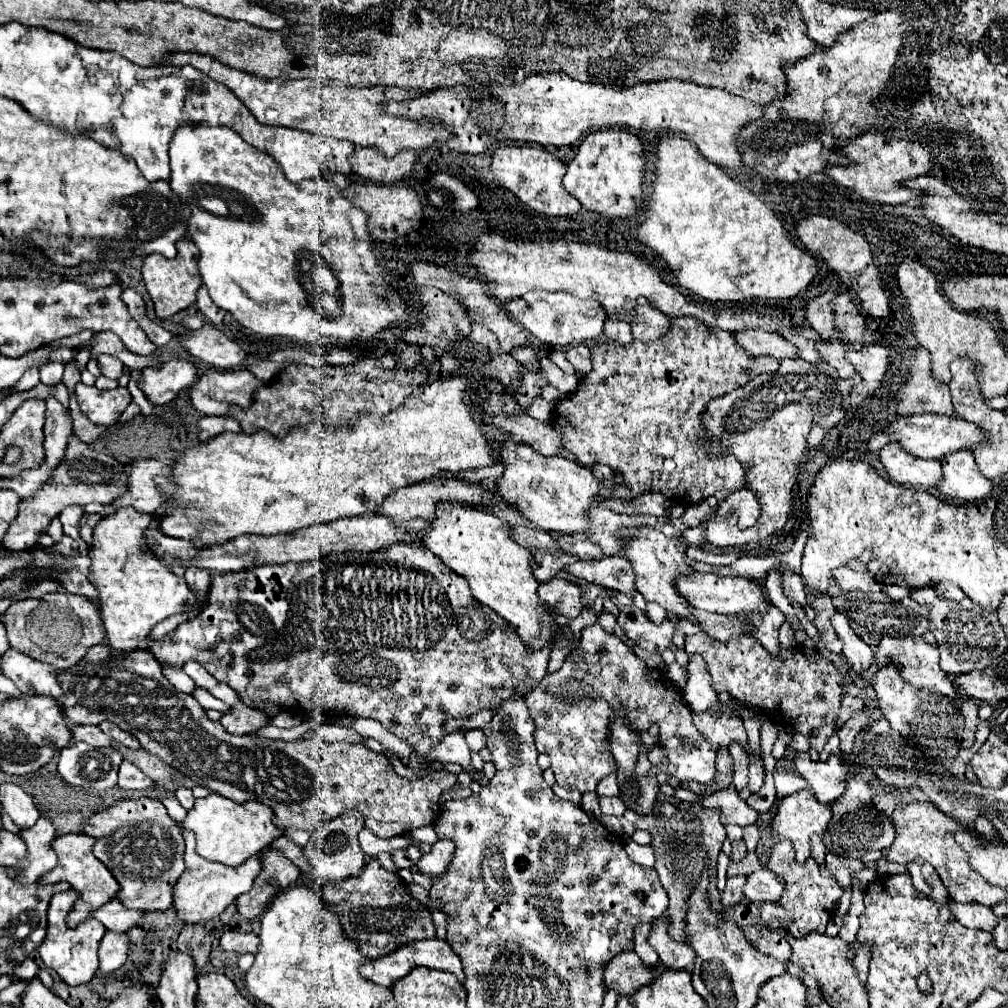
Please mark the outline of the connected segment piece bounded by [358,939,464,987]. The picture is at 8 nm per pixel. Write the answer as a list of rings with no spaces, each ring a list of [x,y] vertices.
[[[424,939],[424,941],[410,941],[402,947],[398,947],[396,951],[380,957],[380,959],[374,959],[374,961],[368,961],[364,963],[358,971],[364,979],[376,983],[376,985],[382,985],[382,987],[390,987],[396,979],[408,975],[414,967],[430,967],[430,969],[438,969],[438,971],[448,971],[448,973],[454,973],[460,983],[464,981],[464,971],[462,971],[462,961],[460,957],[452,951],[452,947],[446,943],[446,941],[440,941],[440,939]]]

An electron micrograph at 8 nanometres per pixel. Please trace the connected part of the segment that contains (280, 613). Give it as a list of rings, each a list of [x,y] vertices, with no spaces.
[[[394,543],[386,549],[378,549],[372,553],[340,553],[338,561],[328,563],[324,557],[318,561],[306,561],[304,565],[262,565],[254,567],[242,573],[214,573],[210,581],[210,591],[208,591],[208,601],[200,615],[194,619],[178,625],[178,629],[164,637],[162,643],[150,643],[154,657],[162,665],[170,667],[182,667],[188,659],[194,659],[200,663],[212,677],[218,681],[230,685],[242,699],[242,703],[274,703],[284,709],[312,709],[319,712],[333,715],[352,715],[352,717],[370,717],[380,721],[390,733],[396,737],[408,741],[418,755],[424,755],[430,751],[432,745],[436,745],[444,733],[442,733],[442,723],[450,717],[470,717],[480,709],[496,709],[502,701],[512,697],[512,691],[518,691],[526,695],[532,683],[538,683],[546,675],[546,665],[550,659],[552,645],[546,645],[540,651],[530,651],[528,645],[516,637],[516,631],[500,619],[490,607],[480,605],[474,601],[470,595],[468,583],[452,573],[442,561],[428,549],[410,545],[410,543]]]

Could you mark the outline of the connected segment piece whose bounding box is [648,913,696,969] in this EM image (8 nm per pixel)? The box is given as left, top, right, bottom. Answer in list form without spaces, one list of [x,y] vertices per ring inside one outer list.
[[[668,913],[660,915],[652,927],[652,933],[648,937],[648,943],[658,951],[660,961],[668,967],[668,969],[688,969],[686,965],[690,965],[696,957],[696,951],[686,945],[686,943],[676,943],[674,939],[670,939],[668,935]]]

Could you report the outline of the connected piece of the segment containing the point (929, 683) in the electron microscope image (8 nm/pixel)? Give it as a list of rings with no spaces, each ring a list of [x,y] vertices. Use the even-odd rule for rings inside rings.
[[[884,635],[880,639],[880,643],[874,647],[874,657],[872,657],[872,663],[868,667],[868,671],[860,673],[858,679],[862,681],[870,681],[874,677],[874,673],[884,667],[884,665],[896,665],[900,669],[900,675],[906,683],[914,685],[914,687],[924,687],[924,689],[930,689],[930,691],[938,691],[950,699],[958,699],[956,693],[954,693],[954,685],[952,685],[952,679],[946,675],[946,673],[940,673],[940,665],[938,665],[938,649],[930,647],[922,637],[890,637],[890,635]]]

